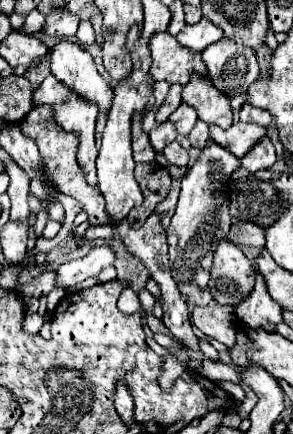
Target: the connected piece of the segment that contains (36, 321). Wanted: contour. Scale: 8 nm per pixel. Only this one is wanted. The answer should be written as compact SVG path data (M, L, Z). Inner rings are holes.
M39 313L25 315L25 319L23 319L23 331L25 333L39 333L41 325L43 325L43 317Z

